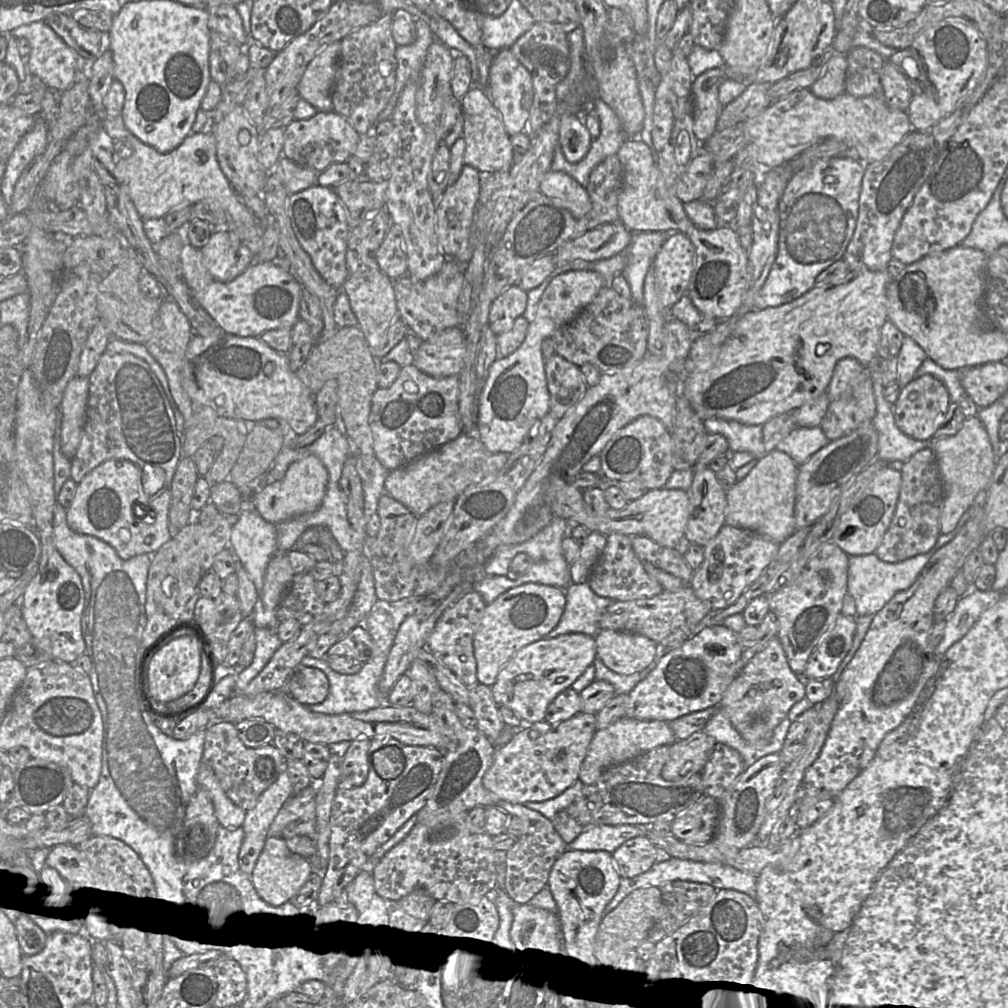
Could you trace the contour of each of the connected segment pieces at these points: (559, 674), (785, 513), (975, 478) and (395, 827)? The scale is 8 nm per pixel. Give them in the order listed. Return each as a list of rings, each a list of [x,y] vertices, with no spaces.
[[[568,633],[553,638],[542,638],[521,648],[514,657],[501,668],[496,682],[491,686],[495,702],[512,710],[524,724],[544,721],[548,705],[555,697],[571,687],[596,658],[594,636],[582,633]]]
[[[774,449],[756,461],[749,474],[726,491],[725,523],[754,531],[777,544],[795,530],[798,465],[786,453]]]
[[[978,416],[964,420],[962,428],[953,436],[933,441],[932,449],[941,477],[945,496],[940,514],[939,527],[941,534],[952,532],[962,515],[972,506],[976,495],[987,487],[993,477],[997,458],[988,433]]]
[[[391,737],[370,740],[369,770],[365,782],[359,787],[348,789],[338,786],[335,794],[330,817],[329,858],[317,905],[336,903],[340,891],[344,891],[361,872],[371,873],[378,861],[410,832],[417,823],[418,813],[434,790],[443,762],[444,751],[434,747],[406,745]]]

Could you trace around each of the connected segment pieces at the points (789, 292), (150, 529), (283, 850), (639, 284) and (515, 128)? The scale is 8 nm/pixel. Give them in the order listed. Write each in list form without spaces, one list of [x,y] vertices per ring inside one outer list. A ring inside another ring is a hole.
[[[829,158],[792,176],[778,203],[776,259],[752,310],[777,307],[799,298],[815,286],[822,271],[843,258],[856,227],[865,169],[865,164],[851,158]]]
[[[109,459],[91,470],[78,484],[70,506],[66,509],[69,528],[78,533],[96,537],[109,544],[122,559],[129,559],[140,554],[153,554],[172,538],[169,530],[169,507],[171,492],[162,486],[151,497],[146,494],[149,476],[143,473],[137,464],[123,459]],[[121,529],[130,532],[130,539],[124,542],[120,536]]]
[[[268,836],[250,880],[265,903],[277,906],[291,902],[312,872],[309,860],[291,852],[283,838]]]
[[[675,231],[632,232],[630,244],[625,251],[627,264],[622,274],[635,303],[642,304],[645,277],[652,268],[659,249],[672,232]]]
[[[509,48],[493,53],[486,87],[491,95],[491,101],[501,114],[507,133],[511,136],[521,131],[527,132],[529,111],[533,102],[532,77]]]

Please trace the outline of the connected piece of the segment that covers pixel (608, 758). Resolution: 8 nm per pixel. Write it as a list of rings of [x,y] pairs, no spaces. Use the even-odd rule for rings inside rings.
[[[620,718],[608,727],[595,731],[586,757],[581,764],[578,780],[584,785],[593,784],[607,768],[631,760],[656,747],[671,744],[675,740],[676,737],[668,722]]]

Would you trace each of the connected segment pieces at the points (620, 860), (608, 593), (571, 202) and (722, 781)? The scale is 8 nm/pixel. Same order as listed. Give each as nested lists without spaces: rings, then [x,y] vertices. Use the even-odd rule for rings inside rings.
[[[647,836],[625,841],[611,854],[620,877],[634,878],[648,871],[656,863],[655,848]]]
[[[610,533],[606,536],[606,546],[587,580],[597,595],[614,601],[630,601],[652,598],[664,591],[661,584],[645,571],[632,548],[631,538],[620,533]]]
[[[548,171],[540,182],[540,192],[568,209],[575,217],[584,217],[592,208],[590,197],[579,182],[561,171]]]
[[[717,742],[702,771],[704,795],[719,801],[744,769],[739,752]]]

